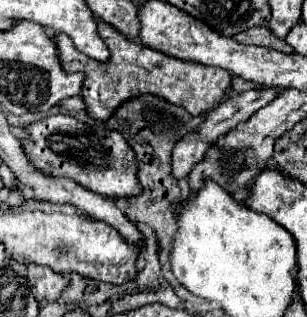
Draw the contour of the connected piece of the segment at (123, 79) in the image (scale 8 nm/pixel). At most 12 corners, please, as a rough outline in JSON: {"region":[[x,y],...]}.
{"region":[[97,18],[111,52],[83,56],[53,38],[63,72],[85,76],[91,118],[157,94],[193,116],[225,98],[221,68],[175,60]]}

